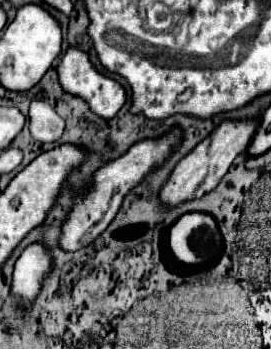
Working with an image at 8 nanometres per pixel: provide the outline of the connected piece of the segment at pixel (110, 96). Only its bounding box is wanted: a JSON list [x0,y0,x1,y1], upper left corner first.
[58,49,126,121]

